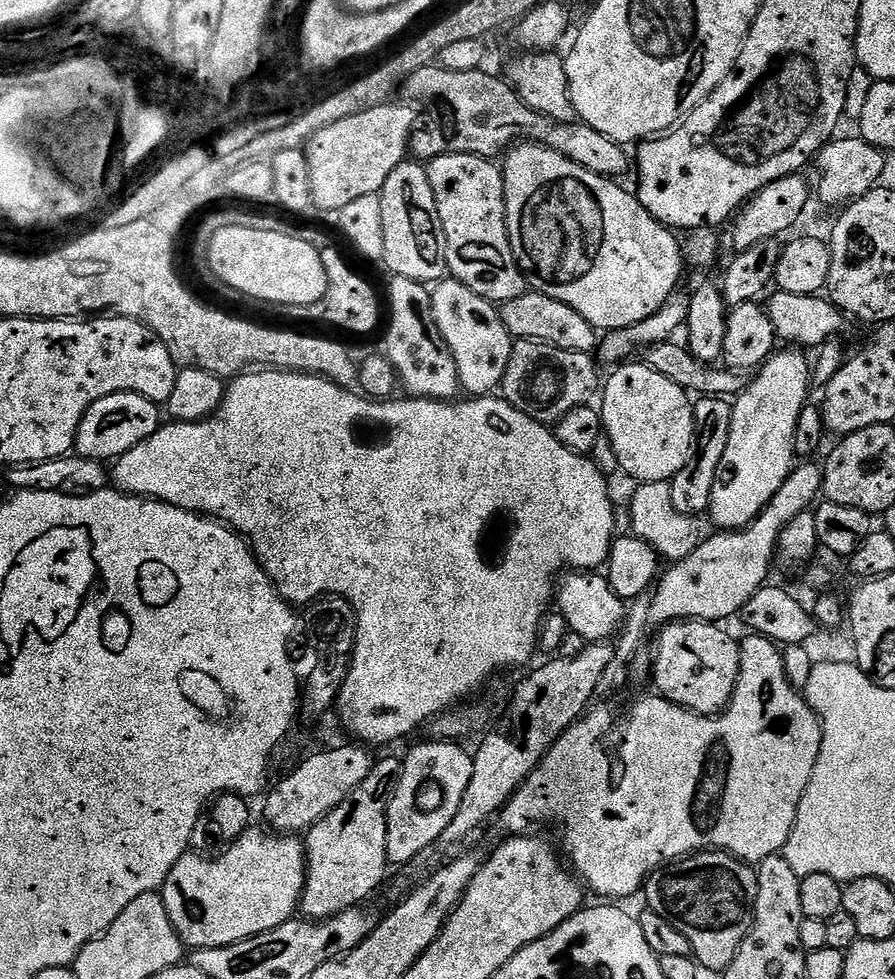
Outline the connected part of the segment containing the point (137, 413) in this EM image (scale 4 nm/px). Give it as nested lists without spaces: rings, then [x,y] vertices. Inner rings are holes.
[[[133,392],[110,394],[90,406],[80,419],[76,435],[75,455],[101,462],[115,462],[122,454],[134,450],[138,442],[149,440],[162,426],[161,409],[153,400]]]

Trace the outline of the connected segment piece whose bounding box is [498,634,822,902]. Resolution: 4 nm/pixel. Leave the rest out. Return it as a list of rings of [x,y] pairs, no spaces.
[[[748,634],[739,641],[739,646],[738,682],[734,686],[734,694],[730,698],[728,707],[719,716],[699,716],[697,712],[692,712],[689,708],[670,703],[659,694],[644,696],[641,700],[633,702],[632,709],[629,710],[628,717],[624,720],[624,733],[620,736],[620,773],[612,772],[612,760],[608,757],[608,735],[611,734],[612,727],[616,724],[611,710],[593,707],[591,711],[581,716],[553,742],[548,753],[544,755],[544,761],[520,783],[520,788],[500,809],[498,821],[500,820],[501,826],[505,828],[505,833],[524,834],[531,829],[528,828],[531,824],[553,824],[560,831],[561,845],[559,844],[559,847],[562,852],[562,847],[564,847],[563,855],[566,857],[571,871],[583,881],[589,893],[597,892],[600,896],[609,896],[612,899],[609,901],[612,902],[624,902],[620,900],[634,895],[635,892],[637,895],[657,868],[679,862],[694,852],[709,850],[728,852],[753,866],[758,866],[766,858],[783,853],[792,828],[796,824],[802,794],[806,794],[806,786],[810,786],[816,759],[822,750],[822,729],[820,729],[820,720],[816,717],[815,710],[808,705],[807,699],[793,688],[786,678],[786,670],[782,666],[784,653],[778,647],[777,641],[767,640],[764,636]]]

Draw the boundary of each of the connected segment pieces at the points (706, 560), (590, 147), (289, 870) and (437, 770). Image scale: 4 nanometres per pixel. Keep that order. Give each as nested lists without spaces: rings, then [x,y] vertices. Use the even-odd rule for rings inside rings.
[[[800,462],[793,467],[792,472],[782,482],[782,490],[774,494],[770,504],[767,504],[760,512],[758,519],[746,528],[735,530],[716,530],[713,536],[704,538],[692,554],[686,555],[676,563],[669,563],[660,572],[658,579],[651,589],[649,622],[652,626],[674,624],[678,620],[706,620],[709,622],[731,621],[739,617],[740,611],[758,594],[760,588],[769,583],[768,571],[773,570],[774,561],[777,559],[777,545],[780,543],[780,535],[787,525],[798,517],[798,514],[809,511],[813,507],[814,500],[808,495],[811,492],[819,493],[824,486],[824,474],[819,463]]]
[[[429,66],[423,68],[422,70],[418,70],[414,75],[408,77],[406,81],[406,89],[408,88],[408,96],[407,99],[409,101],[417,100],[418,103],[424,107],[424,112],[428,115],[428,136],[419,136],[419,134],[413,135],[410,140],[410,148],[413,153],[421,161],[427,162],[438,156],[447,156],[449,152],[457,152],[458,154],[470,154],[471,156],[482,156],[485,158],[496,158],[501,154],[507,153],[509,149],[513,147],[517,142],[527,142],[529,144],[540,144],[544,148],[549,148],[550,150],[554,150],[558,154],[562,154],[566,157],[567,160],[572,160],[578,166],[582,166],[586,170],[590,170],[594,174],[598,174],[599,176],[606,176],[609,178],[615,177],[617,174],[615,172],[624,172],[629,171],[630,168],[630,156],[626,153],[625,145],[615,144],[610,138],[606,138],[606,134],[598,134],[598,130],[594,130],[590,125],[583,122],[573,122],[571,124],[560,124],[556,120],[551,120],[550,118],[546,118],[542,114],[538,114],[534,110],[530,110],[530,106],[526,106],[526,102],[522,102],[520,100],[520,95],[516,92],[515,88],[512,87],[511,83],[499,80],[496,76],[487,76],[487,71],[481,70],[479,72],[447,72],[446,69],[439,66]]]
[[[249,827],[215,858],[185,854],[170,870],[162,895],[185,949],[221,948],[282,926],[297,915],[304,893],[306,848],[295,835]]]
[[[432,738],[429,744],[416,744],[408,752],[408,757],[403,757],[400,765],[400,774],[394,781],[394,787],[392,789],[391,797],[388,801],[388,829],[386,830],[386,850],[388,851],[388,863],[389,865],[407,866],[411,864],[412,860],[418,854],[429,851],[433,845],[439,841],[442,830],[446,830],[446,826],[450,826],[450,821],[454,818],[454,814],[458,814],[458,806],[462,803],[462,794],[466,794],[466,786],[470,786],[470,774],[474,774],[474,762],[472,761],[473,753],[468,752],[464,748],[459,748],[461,745],[456,742],[449,742],[444,738]]]

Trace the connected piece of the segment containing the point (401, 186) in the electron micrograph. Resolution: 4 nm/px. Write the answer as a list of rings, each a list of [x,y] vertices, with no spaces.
[[[405,159],[394,174],[386,178],[384,189],[378,195],[382,206],[383,267],[388,267],[392,276],[421,282],[445,279],[444,241],[427,167],[415,159]]]

